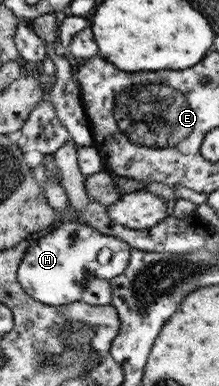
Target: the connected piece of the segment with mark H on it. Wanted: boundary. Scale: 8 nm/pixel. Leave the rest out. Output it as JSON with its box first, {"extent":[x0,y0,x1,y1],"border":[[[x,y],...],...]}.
{"extent":[17,221,132,306],"border":[[[62,221],[46,236],[32,240],[17,269],[18,282],[32,298],[53,306],[78,301],[92,277],[112,279],[129,265],[132,246],[119,237],[103,234],[84,222]]]}

